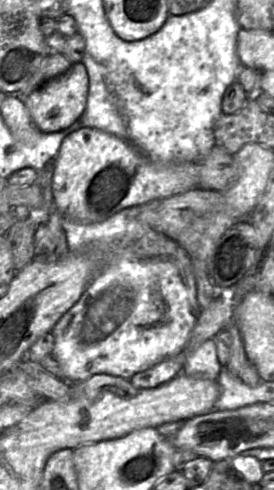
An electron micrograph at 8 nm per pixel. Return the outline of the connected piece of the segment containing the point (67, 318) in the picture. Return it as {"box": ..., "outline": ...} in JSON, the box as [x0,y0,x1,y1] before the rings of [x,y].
{"box":[52,206,199,382],"outline":[[[139,206],[128,207],[108,219],[97,223],[81,223],[71,218],[64,218],[62,220],[62,228],[66,235],[69,253],[76,253],[83,250],[97,250],[111,254],[111,263],[87,286],[78,301],[61,316],[52,330],[54,336],[54,350],[52,356],[57,360],[69,382],[84,381],[97,374],[112,375],[129,380],[135,374],[151,368],[165,358],[181,355],[196,325],[199,315],[196,298],[196,280],[189,256],[175,240],[161,232],[151,229],[147,225],[143,225],[143,223],[137,219],[138,207]]]}

